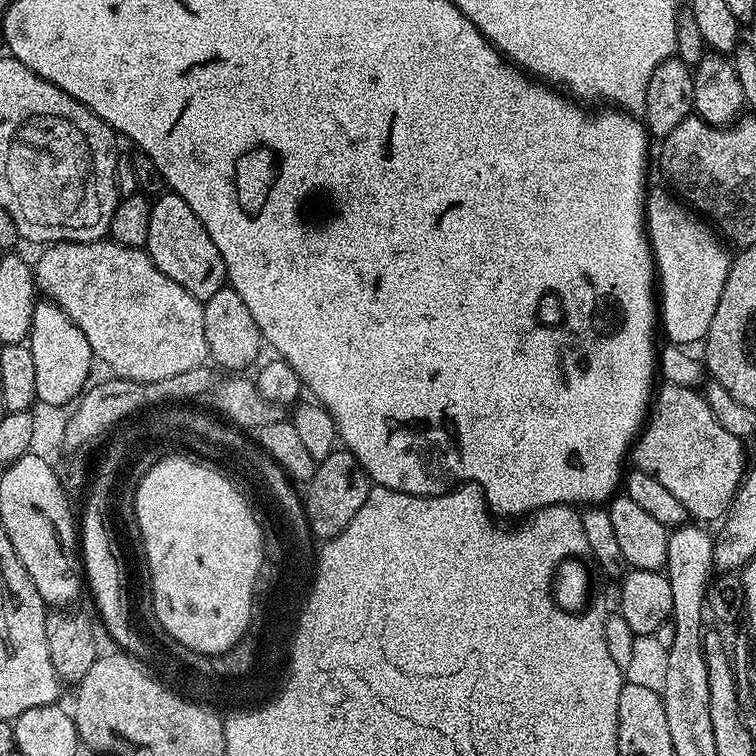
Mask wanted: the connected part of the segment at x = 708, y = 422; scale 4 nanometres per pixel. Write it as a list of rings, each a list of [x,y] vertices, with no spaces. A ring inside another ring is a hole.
[[[661,383],[650,411],[634,441],[630,456],[635,467],[658,478],[697,521],[719,521],[728,511],[746,472],[744,444],[741,437],[730,434],[714,418],[707,400],[697,389]]]

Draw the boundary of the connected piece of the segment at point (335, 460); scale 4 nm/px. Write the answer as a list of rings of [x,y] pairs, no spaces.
[[[337,450],[319,461],[314,478],[308,483],[302,496],[313,537],[317,541],[327,542],[342,534],[342,530],[346,530],[346,526],[354,522],[354,514],[362,510],[362,502],[366,502],[369,491],[369,478],[352,452]]]

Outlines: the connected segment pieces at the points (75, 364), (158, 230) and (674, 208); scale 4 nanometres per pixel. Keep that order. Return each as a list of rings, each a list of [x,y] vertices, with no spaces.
[[[40,302],[32,315],[32,329],[26,343],[30,354],[34,354],[34,390],[37,401],[41,405],[49,404],[52,408],[60,408],[68,403],[71,405],[85,389],[86,376],[94,365],[92,347],[90,342],[86,342],[86,334],[74,326],[72,319],[57,304]]]
[[[171,190],[157,195],[151,201],[151,206],[146,251],[154,266],[158,266],[158,270],[162,270],[170,282],[178,282],[186,294],[198,301],[203,302],[218,294],[218,290],[226,284],[222,254],[218,246],[214,246],[214,238],[206,234],[206,226],[198,222],[198,214],[194,214],[183,198]]]
[[[661,186],[647,193],[644,202],[644,222],[648,243],[652,245],[652,259],[656,261],[658,281],[658,320],[662,332],[671,343],[681,346],[699,345],[710,330],[714,310],[718,310],[718,298],[722,298],[722,286],[726,286],[733,257],[728,256],[725,241],[693,209],[681,202],[667,187]]]

